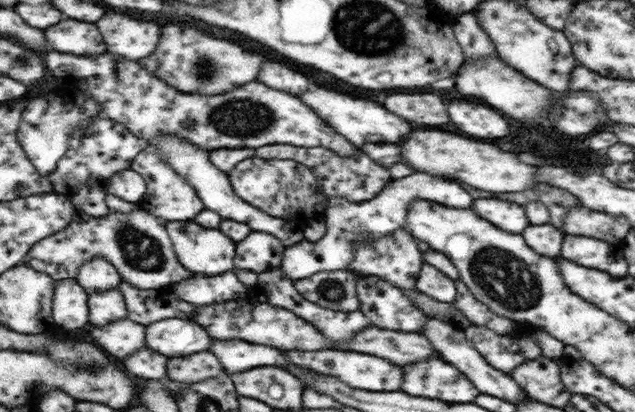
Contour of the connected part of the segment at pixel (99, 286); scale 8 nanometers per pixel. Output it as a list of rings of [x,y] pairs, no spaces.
[[[95,258],[93,262],[87,262],[83,268],[79,268],[77,279],[90,291],[90,295],[119,289],[124,282],[118,267],[107,258]]]

